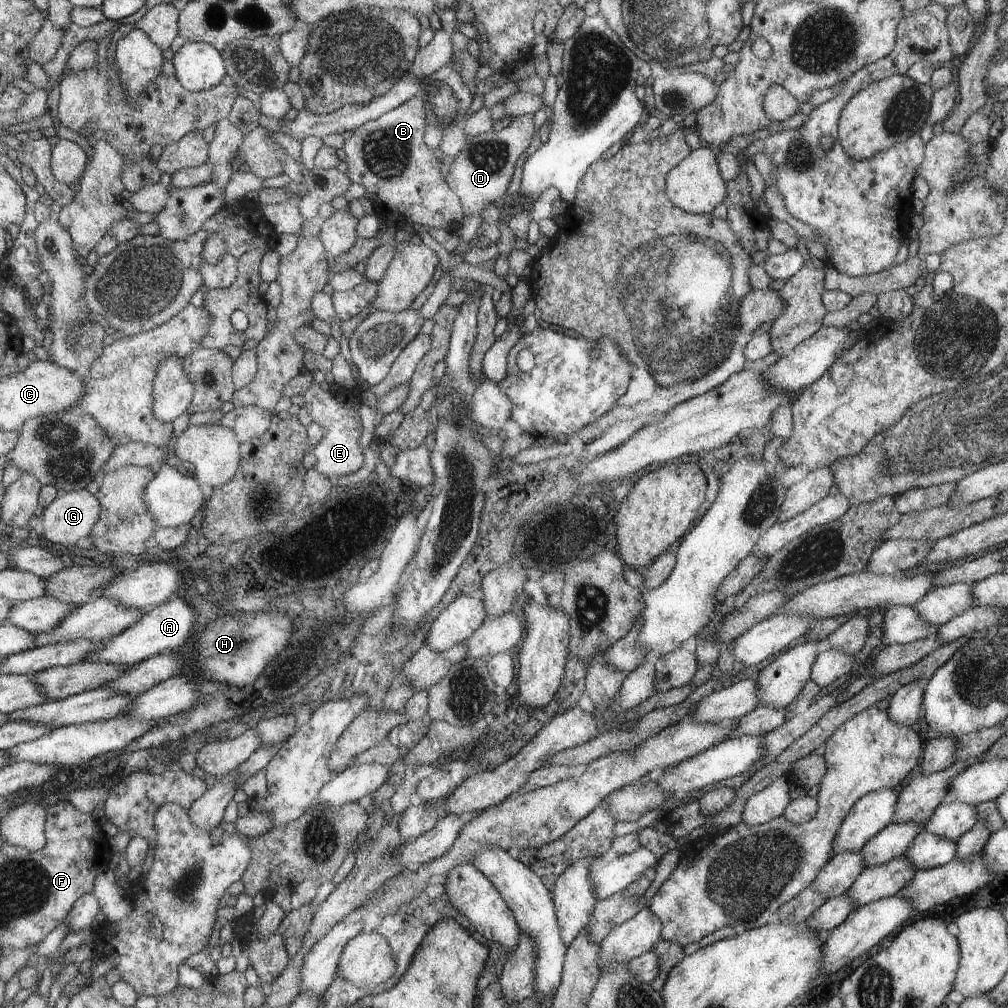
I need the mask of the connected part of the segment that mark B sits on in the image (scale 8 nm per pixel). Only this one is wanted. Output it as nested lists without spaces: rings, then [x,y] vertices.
[[[418,96],[404,102],[391,112],[380,118],[366,122],[352,132],[352,137],[346,140],[344,154],[348,164],[347,176],[352,183],[358,183],[366,188],[365,196],[372,202],[375,214],[380,216],[383,224],[390,229],[400,227],[407,221],[429,228],[444,229],[448,232],[458,230],[465,216],[461,200],[453,190],[448,188],[440,174],[440,160],[424,142],[426,130],[426,104]]]

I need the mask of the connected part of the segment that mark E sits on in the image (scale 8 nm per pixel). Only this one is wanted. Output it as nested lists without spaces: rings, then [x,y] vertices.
[[[315,381],[310,384],[302,396],[305,402],[301,408],[305,408],[312,422],[324,430],[322,441],[314,448],[314,455],[317,459],[314,469],[326,477],[332,477],[334,474],[338,476],[354,474],[364,464],[364,454],[360,446],[363,427],[358,410],[354,408],[355,400],[348,398],[348,392],[331,394],[329,390],[324,391]]]

